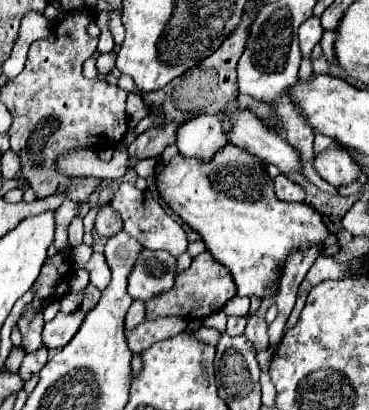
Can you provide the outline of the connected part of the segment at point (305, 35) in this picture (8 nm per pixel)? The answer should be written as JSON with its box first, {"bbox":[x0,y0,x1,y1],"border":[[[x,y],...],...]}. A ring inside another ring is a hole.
{"bbox":[298,16,324,58],"border":[[[312,16],[308,18],[302,26],[300,26],[300,32],[298,32],[298,38],[300,38],[300,48],[302,48],[302,56],[308,58],[311,56],[312,48],[320,42],[324,30],[320,26],[320,18]]]}

